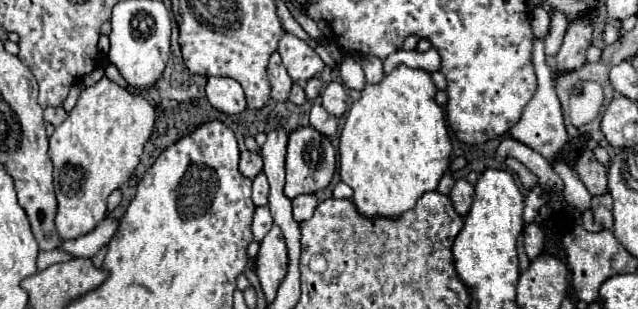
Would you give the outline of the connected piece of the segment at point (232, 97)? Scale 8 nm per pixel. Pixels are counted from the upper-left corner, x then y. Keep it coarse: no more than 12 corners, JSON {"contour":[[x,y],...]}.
{"contour":[[210,77],[206,97],[222,113],[246,109],[234,79]]}

